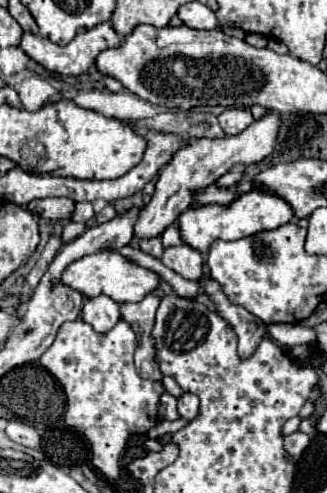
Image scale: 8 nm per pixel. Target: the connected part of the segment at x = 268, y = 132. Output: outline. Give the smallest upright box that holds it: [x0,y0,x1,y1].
[135,113,285,239]

